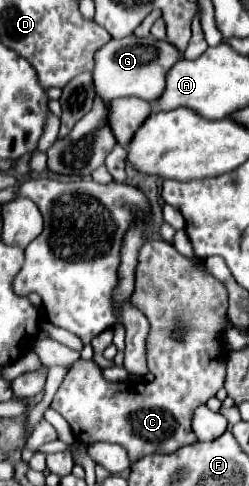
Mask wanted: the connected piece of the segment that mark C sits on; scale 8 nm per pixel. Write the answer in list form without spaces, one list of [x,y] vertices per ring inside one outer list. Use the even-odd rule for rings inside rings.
[[[145,241],[139,251],[139,265],[135,273],[135,289],[133,289],[133,305],[137,305],[147,319],[151,321],[151,339],[149,339],[149,369],[155,375],[151,383],[111,383],[103,377],[101,367],[95,361],[79,359],[73,363],[65,381],[57,389],[51,407],[69,423],[75,441],[94,443],[117,443],[127,449],[129,461],[137,463],[141,457],[151,453],[173,453],[179,447],[191,445],[197,441],[191,429],[193,409],[205,405],[207,399],[215,397],[215,393],[223,387],[225,379],[225,353],[221,349],[219,335],[223,333],[225,313],[227,313],[227,289],[221,281],[217,281],[205,267],[205,263],[197,257],[181,255],[173,245],[165,241]],[[181,323],[185,327],[183,341],[173,341],[171,331]]]

